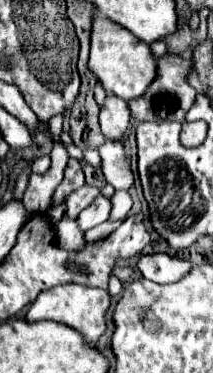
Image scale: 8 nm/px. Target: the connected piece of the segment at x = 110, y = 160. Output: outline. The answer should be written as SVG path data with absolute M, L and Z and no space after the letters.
M107 140L97 148L101 156L101 170L115 190L129 190L133 186L133 172L129 168L129 158L125 156L123 144L117 140Z

